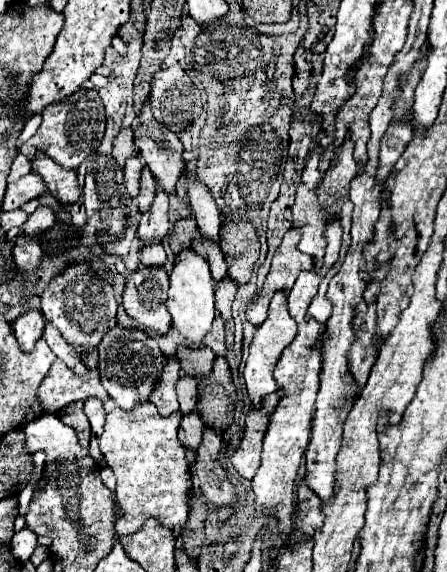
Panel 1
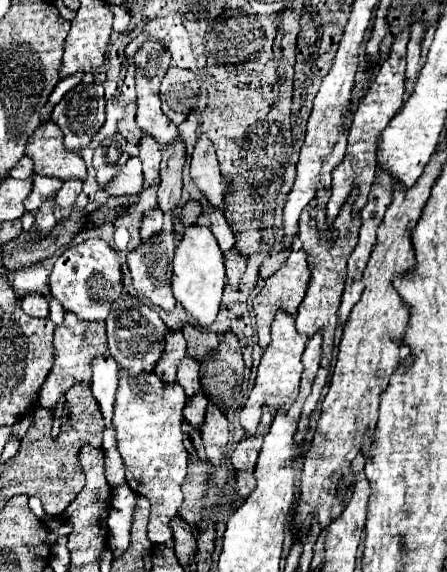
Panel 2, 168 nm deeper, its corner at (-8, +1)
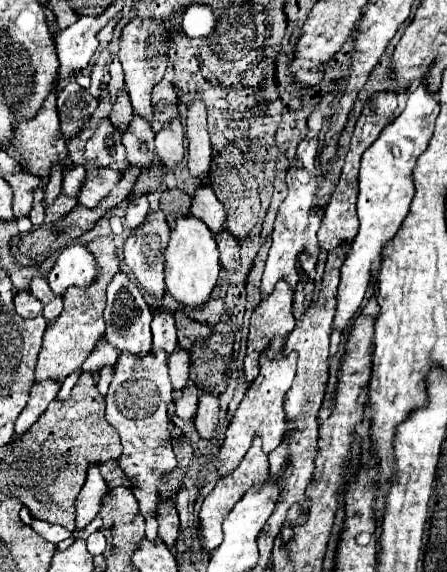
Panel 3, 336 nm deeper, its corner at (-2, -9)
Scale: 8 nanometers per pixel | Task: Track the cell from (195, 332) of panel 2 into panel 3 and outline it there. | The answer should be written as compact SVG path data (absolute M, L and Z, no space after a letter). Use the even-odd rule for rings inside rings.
M180 310L174 314L174 318L176 318L176 328L178 328L178 346L186 352L190 352L194 342L204 342L206 336L212 334L210 326L190 320Z

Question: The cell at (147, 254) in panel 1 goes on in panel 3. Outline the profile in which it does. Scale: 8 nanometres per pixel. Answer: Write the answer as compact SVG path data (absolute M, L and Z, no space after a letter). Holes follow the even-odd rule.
M140 196L136 200L130 200L128 206L126 206L126 226L130 230L136 230L150 214L150 204L148 204L148 198L146 196Z

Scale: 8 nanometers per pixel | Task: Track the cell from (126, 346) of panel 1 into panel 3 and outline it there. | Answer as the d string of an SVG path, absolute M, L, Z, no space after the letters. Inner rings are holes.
M118 272L112 278L112 282L108 284L108 300L106 300L106 308L104 308L104 322L106 322L106 340L116 350L130 352L138 358L142 358L150 352L150 348L152 348L152 334L150 334L152 312L150 312L148 304L144 302L140 288L124 272Z

